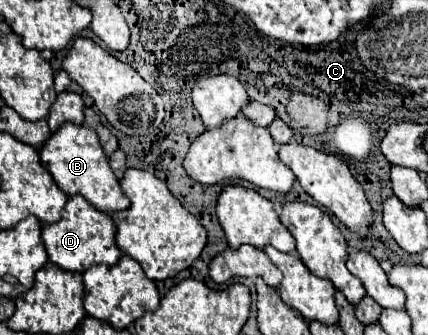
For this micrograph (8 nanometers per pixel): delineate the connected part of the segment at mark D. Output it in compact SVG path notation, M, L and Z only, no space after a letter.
M80 194L68 196L68 202L62 210L62 218L54 224L42 226L42 240L48 252L48 258L58 264L60 268L68 268L74 272L86 272L94 264L112 266L120 260L122 252L114 242L116 226L112 218L88 204Z

